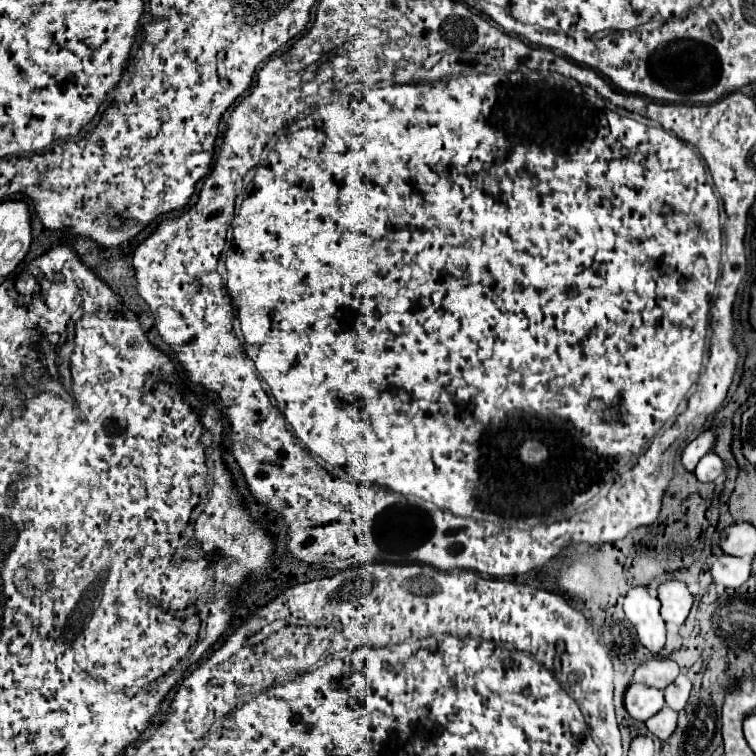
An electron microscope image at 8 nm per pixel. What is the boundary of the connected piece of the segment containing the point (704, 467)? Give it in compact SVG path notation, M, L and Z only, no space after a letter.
M715 452L705 454L705 458L701 458L697 468L695 468L695 476L701 482L715 482L723 474L725 474L725 464L723 464L723 460Z

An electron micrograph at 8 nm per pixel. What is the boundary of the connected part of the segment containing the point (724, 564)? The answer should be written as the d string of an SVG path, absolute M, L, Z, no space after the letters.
M719 556L717 562L711 566L711 574L715 582L723 584L725 588L739 588L751 576L753 560L739 560L737 556Z

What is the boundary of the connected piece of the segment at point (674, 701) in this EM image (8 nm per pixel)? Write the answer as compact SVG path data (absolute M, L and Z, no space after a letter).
M677 676L675 682L671 682L665 690L665 702L667 706L671 706L671 710L679 712L685 708L687 700L689 700L689 692L691 692L691 682L687 676Z

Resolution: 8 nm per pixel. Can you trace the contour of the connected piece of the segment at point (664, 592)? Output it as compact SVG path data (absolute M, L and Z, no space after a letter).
M677 580L663 582L659 586L659 600L661 600L661 616L669 630L677 630L689 616L693 606L693 596L689 594L687 586Z

